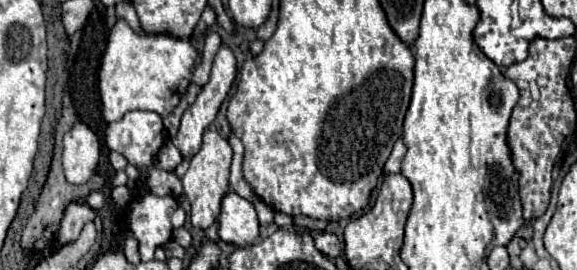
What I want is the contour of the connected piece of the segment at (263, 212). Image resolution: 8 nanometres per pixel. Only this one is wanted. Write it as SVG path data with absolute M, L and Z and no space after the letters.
M254 198L254 208L258 212L258 220L260 220L262 226L268 226L268 224L274 222L274 210L270 206L266 206L262 200Z

